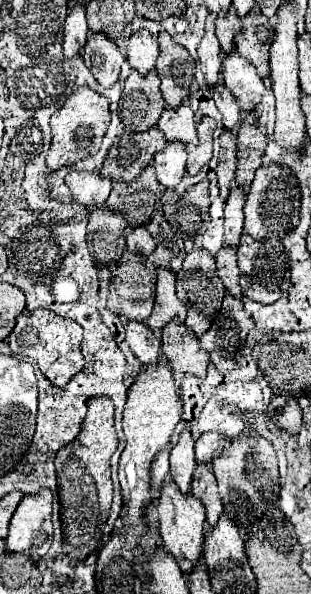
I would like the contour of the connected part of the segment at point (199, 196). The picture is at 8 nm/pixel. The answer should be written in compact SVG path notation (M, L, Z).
M199 182L177 204L167 204L165 218L181 240L195 240L209 226L209 182Z

